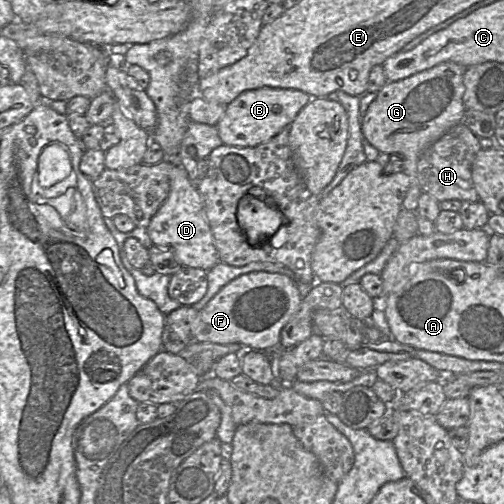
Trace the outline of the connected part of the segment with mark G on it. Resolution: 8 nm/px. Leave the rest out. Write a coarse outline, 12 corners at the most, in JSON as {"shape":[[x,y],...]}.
{"shape":[[443,62],[377,92],[364,139],[404,160],[421,154],[463,122],[466,68]]}

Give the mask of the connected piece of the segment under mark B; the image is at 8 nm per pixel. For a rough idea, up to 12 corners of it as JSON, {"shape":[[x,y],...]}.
{"shape":[[302,90],[241,92],[216,124],[223,144],[253,147],[289,126]]}

